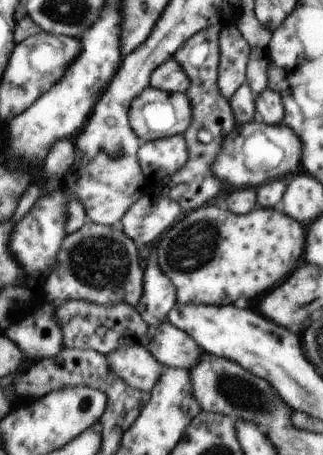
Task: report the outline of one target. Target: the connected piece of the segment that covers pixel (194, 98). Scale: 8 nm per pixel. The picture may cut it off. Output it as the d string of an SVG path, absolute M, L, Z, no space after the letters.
M208 26L198 31L176 49L172 58L180 65L189 77L190 86L185 95L192 103L192 123L181 135L188 145L189 158L185 166L178 169L178 176L170 176L170 180L162 180L162 194L181 205L182 210L194 210L210 202L223 187L222 181L213 175L211 166L220 152L222 141L236 126L232 109L217 87L217 68L219 63L220 28Z

